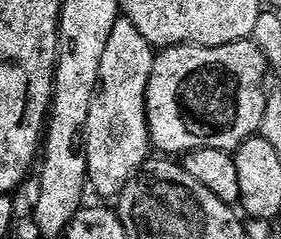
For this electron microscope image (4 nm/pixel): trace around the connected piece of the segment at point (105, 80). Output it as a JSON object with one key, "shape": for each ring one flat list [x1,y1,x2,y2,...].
{"shape":[[120,18,116,26,112,28,111,37,108,38,107,49,104,50,104,62,100,62,98,75,100,83,98,91,94,94,94,100,90,104,84,137,88,184,91,189,94,187,102,196,111,196,111,198,121,196,126,185,145,169,151,159,152,145,146,117,146,91,154,69,155,55,153,45,150,45,135,24,131,20]]}

